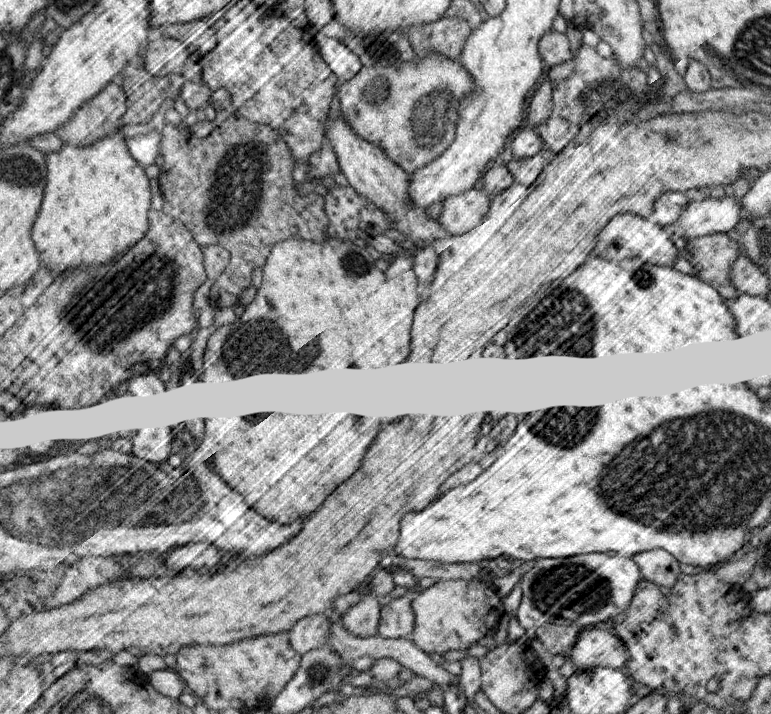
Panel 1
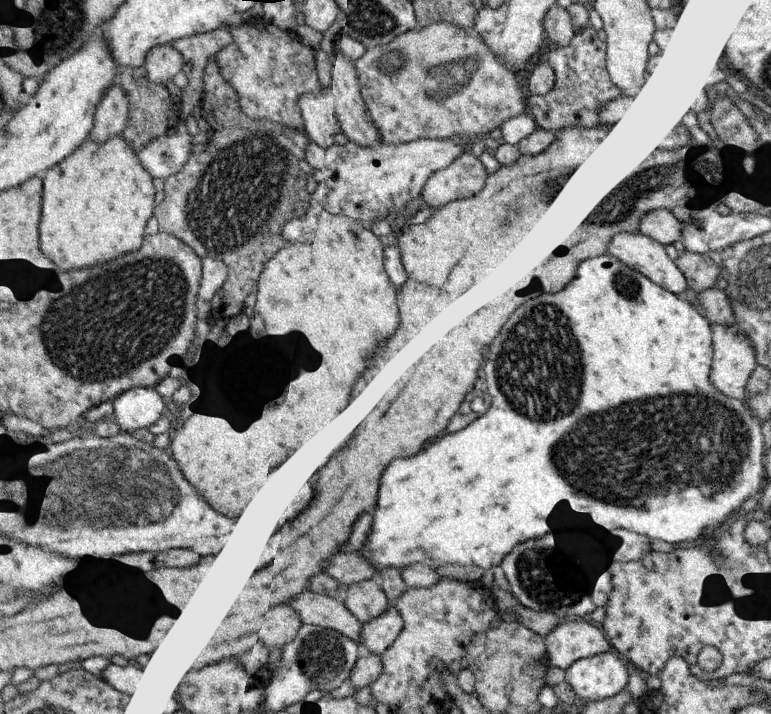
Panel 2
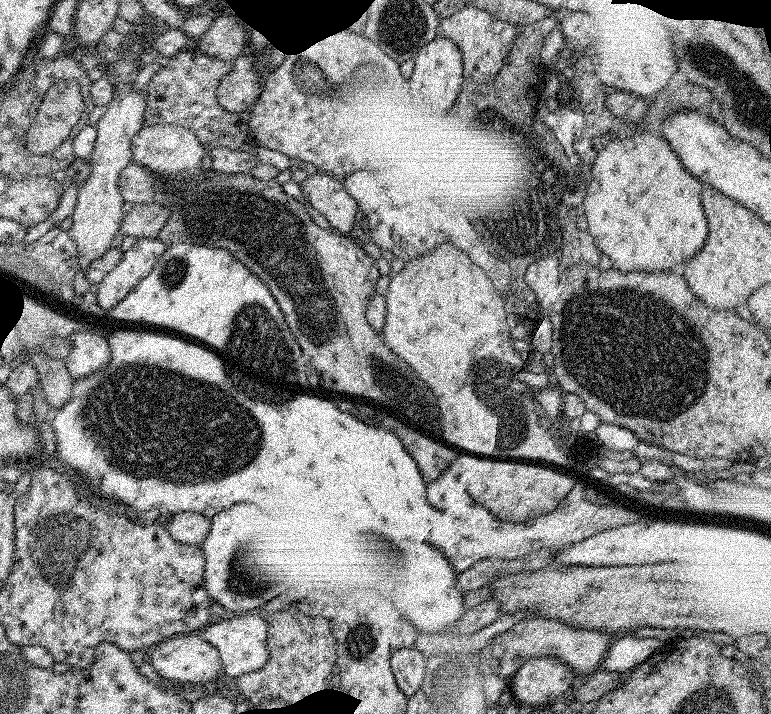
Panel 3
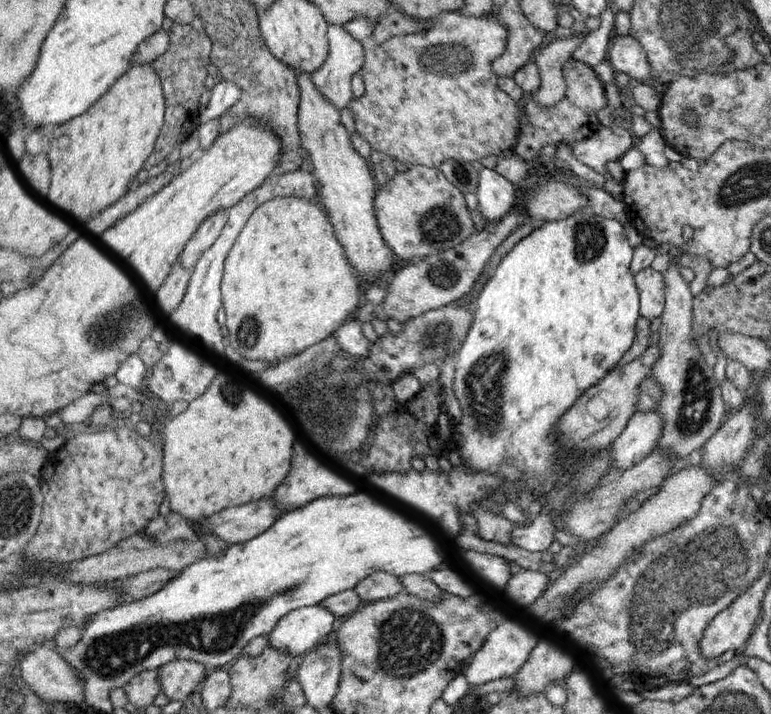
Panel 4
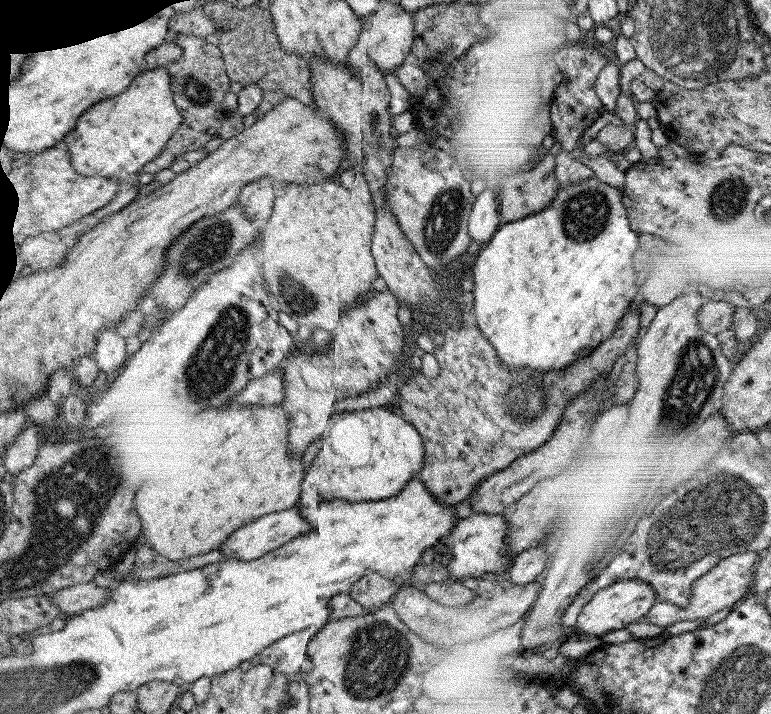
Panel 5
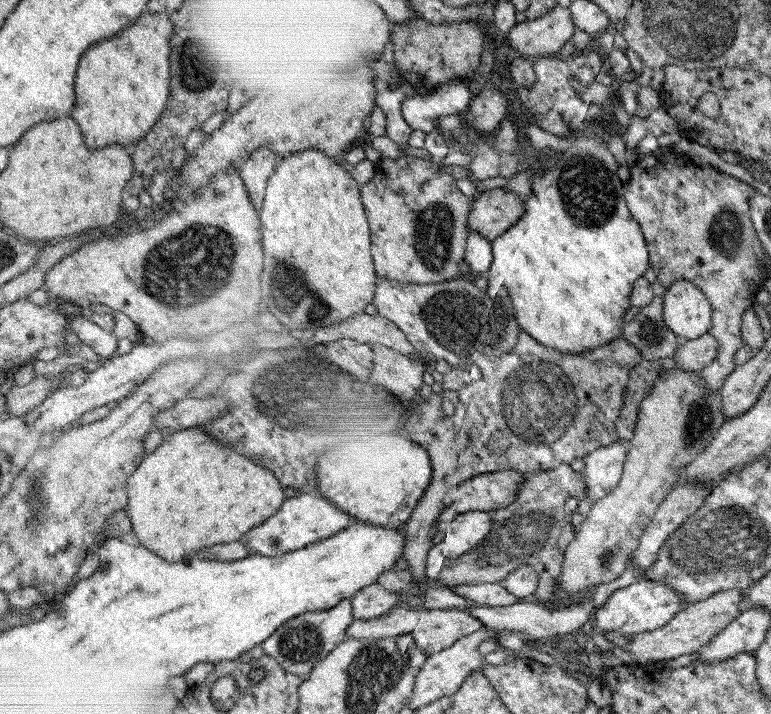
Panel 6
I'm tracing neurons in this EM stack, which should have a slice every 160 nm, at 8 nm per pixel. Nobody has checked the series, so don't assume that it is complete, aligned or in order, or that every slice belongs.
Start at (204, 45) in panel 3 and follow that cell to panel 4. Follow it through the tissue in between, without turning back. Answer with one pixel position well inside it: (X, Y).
(541, 12)

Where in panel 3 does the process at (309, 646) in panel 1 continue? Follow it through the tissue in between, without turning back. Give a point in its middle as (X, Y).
(529, 639)

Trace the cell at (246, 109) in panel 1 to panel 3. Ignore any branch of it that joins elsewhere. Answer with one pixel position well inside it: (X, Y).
(482, 43)

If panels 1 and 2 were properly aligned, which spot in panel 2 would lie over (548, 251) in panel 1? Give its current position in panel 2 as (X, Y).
(550, 264)

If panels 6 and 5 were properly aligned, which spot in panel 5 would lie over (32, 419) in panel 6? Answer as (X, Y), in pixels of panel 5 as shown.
(29, 440)

